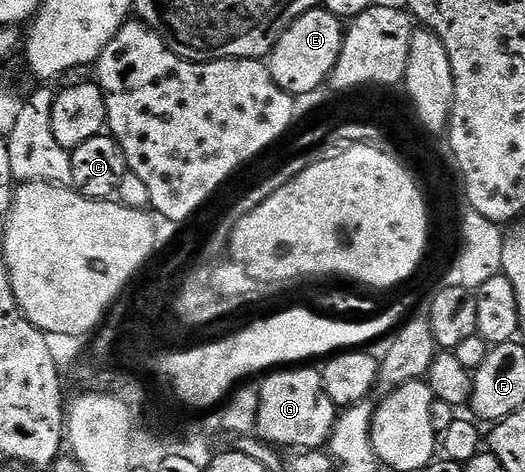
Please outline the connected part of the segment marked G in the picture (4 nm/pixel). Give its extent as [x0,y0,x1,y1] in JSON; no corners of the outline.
[258,366,337,450]

